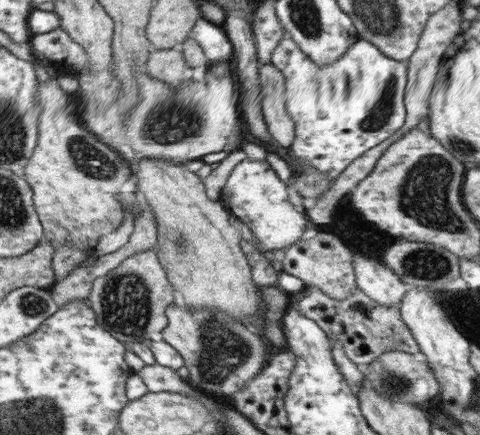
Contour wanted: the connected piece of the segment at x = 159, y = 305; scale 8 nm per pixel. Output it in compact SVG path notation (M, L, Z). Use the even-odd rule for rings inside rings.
M155 248L145 252L135 252L110 271L105 277L93 282L93 292L89 292L89 306L96 314L99 325L113 338L125 345L150 343L160 340L161 330L166 326L165 308L176 302L176 296L167 282L163 264Z

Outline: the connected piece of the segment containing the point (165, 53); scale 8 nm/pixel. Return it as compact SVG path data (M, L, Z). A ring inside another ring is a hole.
M178 47L151 50L147 55L144 68L147 75L165 81L171 87L179 87L192 80L192 69L184 62Z

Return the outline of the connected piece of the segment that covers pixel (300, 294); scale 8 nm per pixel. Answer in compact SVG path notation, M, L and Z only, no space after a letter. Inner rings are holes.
M301 288L291 294L291 302L298 302L301 314L313 319L317 327L327 336L329 346L336 341L343 346L343 354L349 360L355 362L357 366L363 367L367 363L375 363L375 357L387 351L399 351L415 354L420 350L412 338L411 331L401 320L399 308L387 309L375 305L365 294L357 288L349 299L343 301L333 301L324 296L319 290L313 288Z

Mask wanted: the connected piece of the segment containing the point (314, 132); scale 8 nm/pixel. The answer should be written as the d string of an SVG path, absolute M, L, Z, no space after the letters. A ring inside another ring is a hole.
M287 33L272 52L269 63L283 75L285 112L295 130L288 150L325 174L325 178L336 179L353 159L405 124L404 92L408 82L405 61L381 54L371 42L358 38L336 62L327 66L313 64Z

